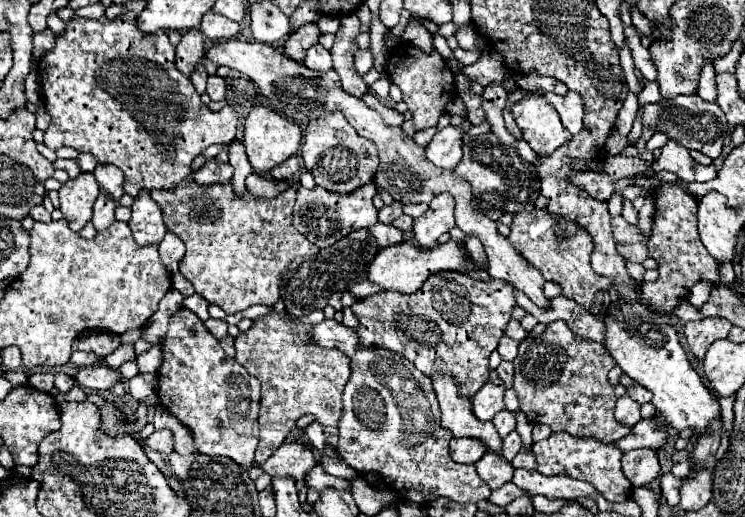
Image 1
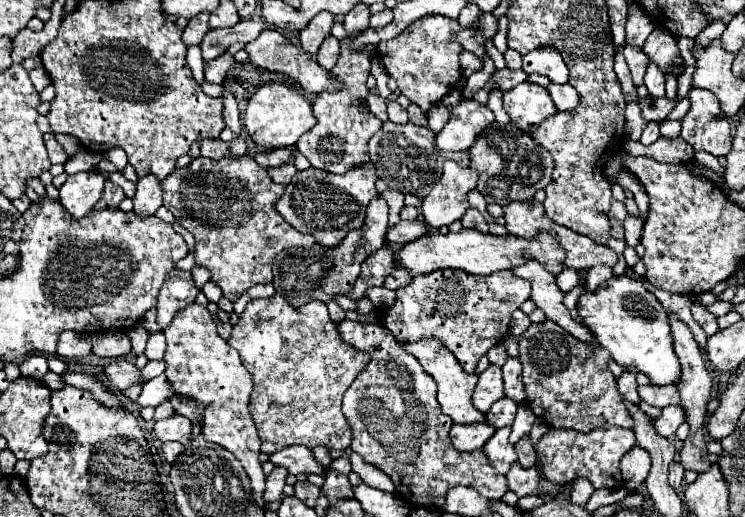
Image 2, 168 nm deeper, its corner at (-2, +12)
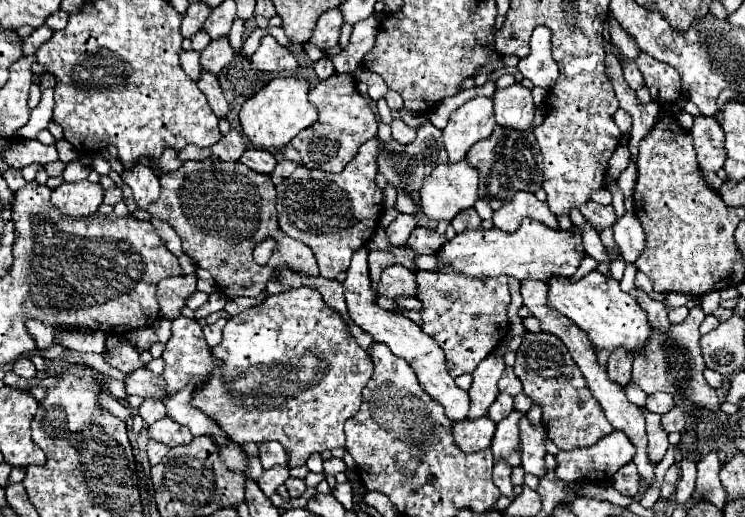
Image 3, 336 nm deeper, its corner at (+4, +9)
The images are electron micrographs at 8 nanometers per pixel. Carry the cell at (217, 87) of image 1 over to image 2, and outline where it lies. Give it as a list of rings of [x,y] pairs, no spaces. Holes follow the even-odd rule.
[[[222,54],[216,60],[204,62],[204,78],[206,78],[206,82],[222,84],[224,76],[226,76],[226,72],[228,72],[228,68],[232,64],[234,64],[234,56],[230,56],[230,54]]]

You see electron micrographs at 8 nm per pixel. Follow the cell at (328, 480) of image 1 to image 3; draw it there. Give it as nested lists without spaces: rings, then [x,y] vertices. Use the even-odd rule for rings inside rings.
[[[268,441],[268,443],[260,443],[260,461],[264,469],[270,469],[274,465],[282,465],[282,467],[290,467],[290,457],[286,453],[286,449],[278,443],[278,441]]]

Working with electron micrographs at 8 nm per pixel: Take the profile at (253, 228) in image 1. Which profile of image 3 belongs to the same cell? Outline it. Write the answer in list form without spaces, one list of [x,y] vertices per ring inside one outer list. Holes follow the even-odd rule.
[[[186,161],[180,169],[164,173],[160,177],[160,185],[162,193],[148,207],[148,213],[174,227],[182,239],[182,249],[198,267],[206,269],[214,277],[220,293],[228,299],[260,295],[266,289],[270,273],[282,263],[300,273],[318,275],[310,247],[294,241],[278,227],[276,189],[270,175],[256,173],[240,161]],[[266,237],[274,237],[278,241],[278,249],[266,265],[258,265],[252,259],[252,249]]]

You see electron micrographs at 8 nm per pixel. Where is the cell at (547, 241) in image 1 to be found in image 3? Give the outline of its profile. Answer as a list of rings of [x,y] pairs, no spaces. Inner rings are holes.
[[[520,191],[518,195],[514,195],[514,199],[510,203],[506,203],[502,209],[494,211],[492,221],[504,233],[514,233],[520,227],[524,217],[538,219],[546,227],[558,229],[558,219],[550,213],[546,203],[538,201],[536,195],[530,191]]]

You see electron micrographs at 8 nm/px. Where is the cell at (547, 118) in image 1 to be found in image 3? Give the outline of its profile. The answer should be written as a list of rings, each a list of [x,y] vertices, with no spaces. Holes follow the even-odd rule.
[[[514,83],[512,87],[498,89],[492,99],[494,99],[494,115],[498,125],[518,131],[528,131],[532,127],[536,105],[530,89],[526,89],[520,83]]]

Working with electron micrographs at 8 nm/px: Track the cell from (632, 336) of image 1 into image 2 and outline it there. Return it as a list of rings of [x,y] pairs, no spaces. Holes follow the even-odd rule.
[[[612,276],[594,292],[586,290],[578,300],[578,314],[596,342],[610,352],[616,364],[644,372],[652,384],[678,384],[680,362],[674,354],[668,314],[638,280]]]

